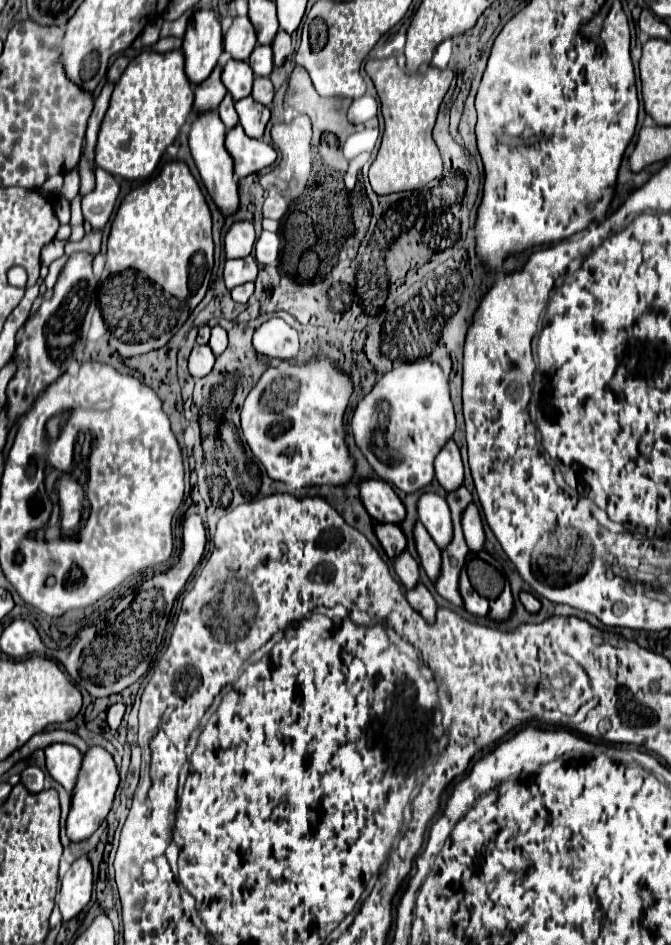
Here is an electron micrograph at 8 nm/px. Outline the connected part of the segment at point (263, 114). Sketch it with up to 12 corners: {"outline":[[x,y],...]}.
{"outline":[[247,96],[235,102],[239,124],[261,138],[269,108]]}

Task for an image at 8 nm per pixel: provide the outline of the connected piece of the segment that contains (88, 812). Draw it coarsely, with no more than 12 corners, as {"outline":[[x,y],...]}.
{"outline":[[89,748],[73,790],[66,833],[87,840],[111,810],[119,770]]}

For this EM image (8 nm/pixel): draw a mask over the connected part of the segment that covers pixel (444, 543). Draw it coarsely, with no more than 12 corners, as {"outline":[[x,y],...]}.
{"outline":[[423,494],[419,520],[445,550],[453,540],[451,510],[439,494]]}

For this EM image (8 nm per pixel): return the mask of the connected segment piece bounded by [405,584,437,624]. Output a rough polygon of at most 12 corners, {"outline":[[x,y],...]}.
{"outline":[[423,584],[409,590],[409,604],[435,622],[437,602]]}

